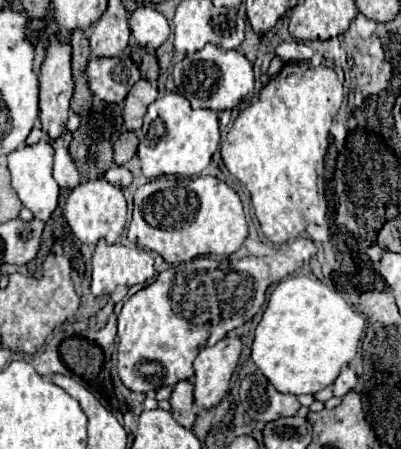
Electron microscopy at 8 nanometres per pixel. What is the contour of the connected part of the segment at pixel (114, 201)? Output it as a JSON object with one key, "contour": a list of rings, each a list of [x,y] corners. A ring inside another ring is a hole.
{"contour":[[[112,165],[104,177],[94,179],[94,181],[86,181],[76,185],[64,205],[64,217],[74,233],[76,239],[80,239],[82,243],[96,243],[98,239],[106,239],[108,243],[116,243],[118,237],[124,231],[126,225],[126,199],[122,195],[120,187],[128,187],[132,183],[132,173],[126,167],[120,165]],[[106,179],[110,181],[106,181]]]}

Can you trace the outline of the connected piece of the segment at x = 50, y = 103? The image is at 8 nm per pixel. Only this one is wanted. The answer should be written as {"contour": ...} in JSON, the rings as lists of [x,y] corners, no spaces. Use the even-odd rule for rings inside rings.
{"contour":[[[50,35],[48,47],[46,47],[46,57],[40,67],[40,123],[42,131],[48,133],[52,141],[56,141],[66,127],[68,121],[68,111],[70,111],[70,99],[74,93],[74,77],[70,69],[70,45],[62,43],[58,35]]]}

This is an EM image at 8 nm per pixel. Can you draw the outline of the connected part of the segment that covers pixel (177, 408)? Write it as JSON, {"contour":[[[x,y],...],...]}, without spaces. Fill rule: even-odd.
{"contour":[[[178,381],[174,385],[170,403],[172,403],[174,419],[182,427],[192,429],[194,421],[196,421],[196,413],[194,413],[194,385],[190,381]]]}

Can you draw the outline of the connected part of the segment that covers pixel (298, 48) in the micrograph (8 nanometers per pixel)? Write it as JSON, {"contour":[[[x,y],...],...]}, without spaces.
{"contour":[[[292,41],[292,43],[280,43],[276,49],[276,55],[282,57],[284,61],[300,61],[300,59],[310,59],[312,57],[312,49],[304,43]]]}

